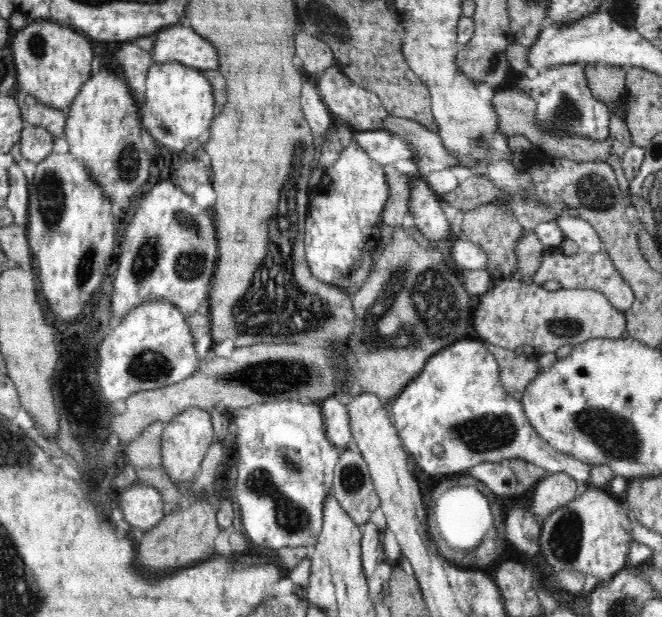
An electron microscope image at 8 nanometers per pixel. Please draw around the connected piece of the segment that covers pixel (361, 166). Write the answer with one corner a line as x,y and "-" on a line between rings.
352,139
338,160
324,170
321,183
310,189
304,220
305,255
312,274
344,291
350,300
376,264
378,246
387,232
381,216
389,195
383,165
374,162

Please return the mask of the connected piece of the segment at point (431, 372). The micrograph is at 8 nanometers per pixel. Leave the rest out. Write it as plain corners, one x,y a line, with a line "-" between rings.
472,338
462,339
428,358
420,375
400,391
400,396
390,403
389,410
404,450
408,455
412,455
414,464
418,464
426,474
432,476
458,474
482,462
498,463
521,459
545,468
549,474
556,472
569,474
577,482
579,494
588,488
593,488
589,477
590,465
553,450
542,440
528,421
524,405
505,390
499,376
496,358
479,339
476,341

